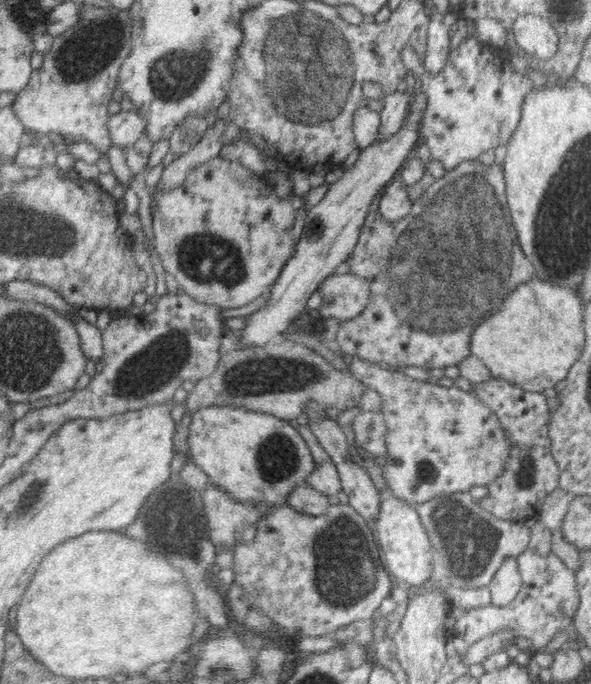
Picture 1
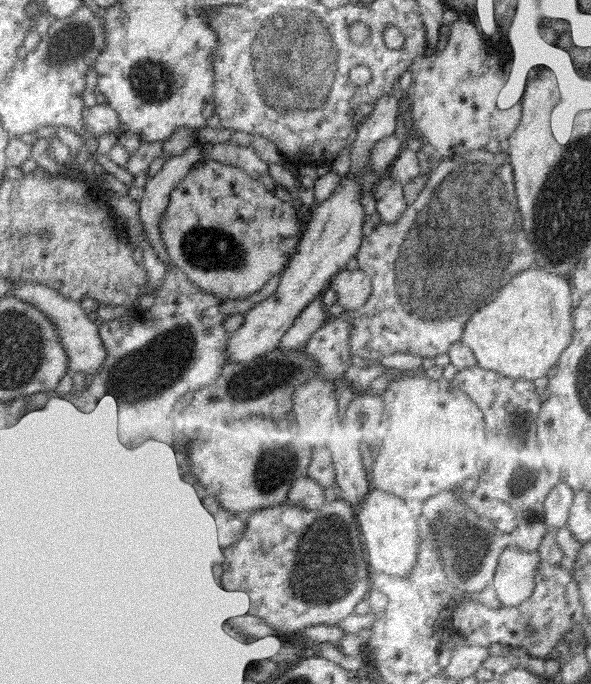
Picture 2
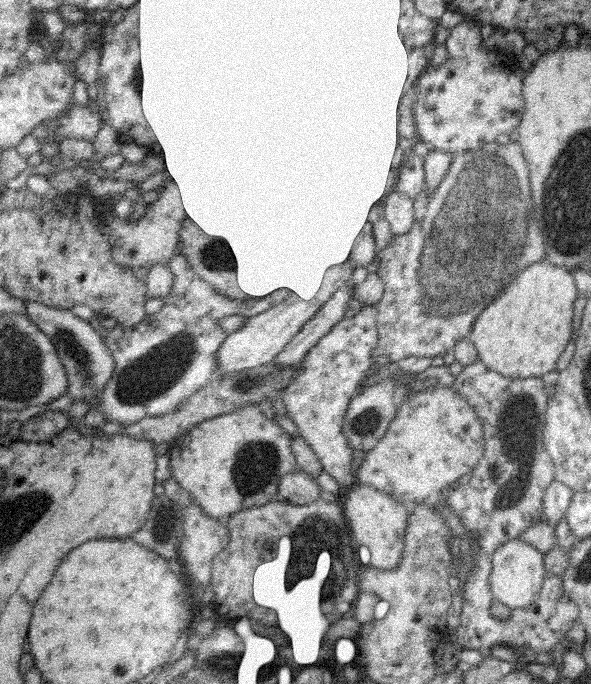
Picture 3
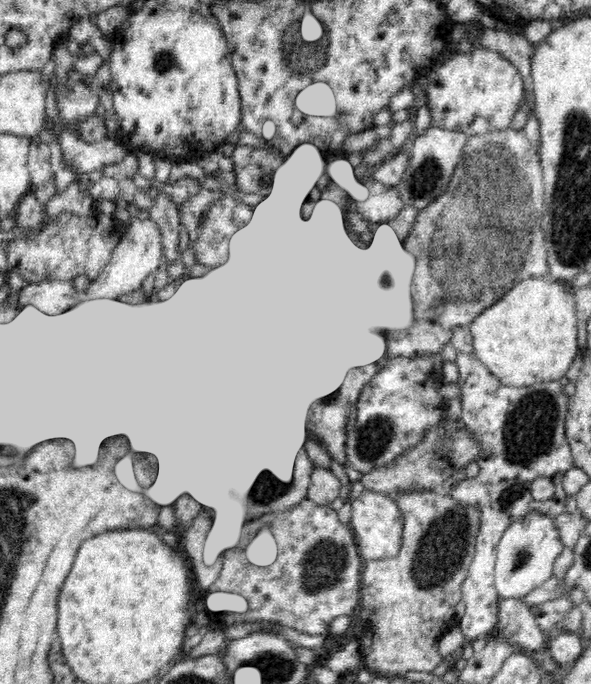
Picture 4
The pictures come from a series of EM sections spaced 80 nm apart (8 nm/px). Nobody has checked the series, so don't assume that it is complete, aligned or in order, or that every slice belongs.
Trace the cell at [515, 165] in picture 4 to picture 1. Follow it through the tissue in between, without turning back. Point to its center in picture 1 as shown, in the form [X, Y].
[431, 275]

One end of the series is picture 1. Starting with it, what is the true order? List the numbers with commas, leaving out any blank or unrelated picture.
1, 2, 3, 4

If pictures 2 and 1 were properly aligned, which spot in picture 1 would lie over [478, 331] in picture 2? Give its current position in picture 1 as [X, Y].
[484, 340]

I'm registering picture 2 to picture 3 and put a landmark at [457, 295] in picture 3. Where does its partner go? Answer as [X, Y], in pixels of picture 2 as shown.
[447, 294]

